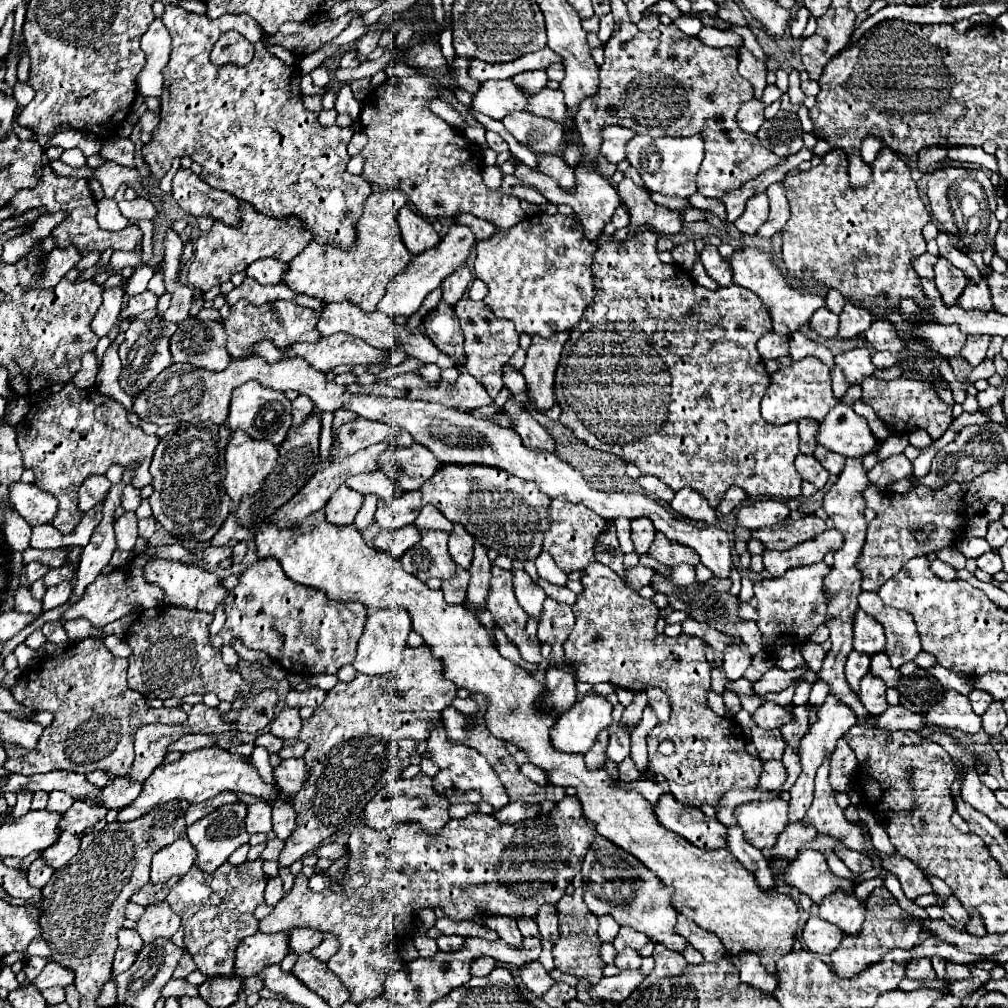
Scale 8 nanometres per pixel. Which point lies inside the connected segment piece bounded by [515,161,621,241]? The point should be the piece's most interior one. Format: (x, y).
(594, 199)

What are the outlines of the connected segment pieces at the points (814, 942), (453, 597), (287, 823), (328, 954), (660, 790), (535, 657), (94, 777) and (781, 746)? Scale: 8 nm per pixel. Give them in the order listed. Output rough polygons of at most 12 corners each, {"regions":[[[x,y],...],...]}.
{"regions":[[[811,915],[803,943],[813,953],[829,955],[843,939],[837,925]],[[469,571],[457,573],[443,580],[445,601],[461,605],[467,597]],[[289,799],[273,805],[273,831],[287,841],[295,827]],[[327,933],[311,951],[319,961],[329,961],[339,951],[337,937]],[[645,781],[621,783],[623,787],[637,789],[647,801],[657,805],[661,795],[667,793],[665,785]],[[493,567],[487,611],[527,663],[543,661],[525,633],[511,571]],[[93,771],[87,781],[97,789],[111,783],[111,777],[105,771]],[[753,725],[751,741],[761,761],[781,761],[785,751],[779,729]]]}

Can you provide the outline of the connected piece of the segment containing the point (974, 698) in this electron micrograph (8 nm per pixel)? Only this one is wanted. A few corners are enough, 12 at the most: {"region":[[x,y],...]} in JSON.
{"region":[[973,689],[969,701],[977,715],[983,715],[993,697],[987,691]]}

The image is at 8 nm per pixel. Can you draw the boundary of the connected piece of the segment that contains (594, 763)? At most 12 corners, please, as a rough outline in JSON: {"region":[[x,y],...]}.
{"region":[[609,733],[597,735],[593,749],[585,753],[585,763],[595,769],[607,761]]}

